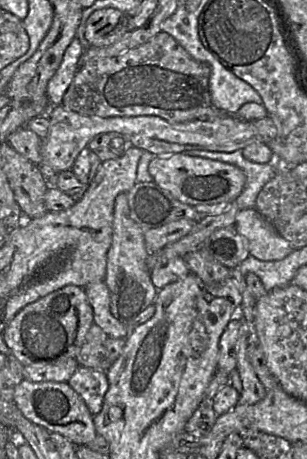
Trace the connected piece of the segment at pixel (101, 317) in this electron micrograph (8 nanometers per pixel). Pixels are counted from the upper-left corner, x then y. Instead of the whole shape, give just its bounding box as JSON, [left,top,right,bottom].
[83,281,128,338]

